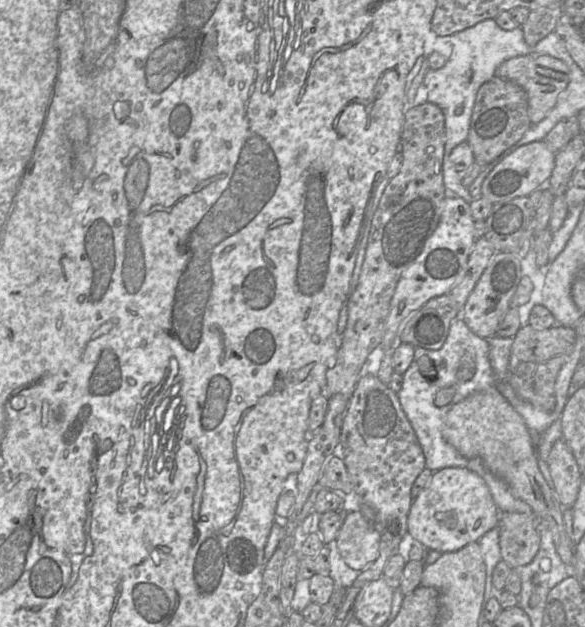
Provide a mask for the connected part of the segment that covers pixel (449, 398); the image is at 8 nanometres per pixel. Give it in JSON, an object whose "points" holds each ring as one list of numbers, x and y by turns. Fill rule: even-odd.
{"points":[[455,318,450,325,444,345,437,350,415,347,414,359,402,376,403,386,397,395,423,450,426,467,433,472,448,467,467,468,477,473,485,481,500,512,519,512,532,515,533,519,534,512,532,508,516,497,510,487,495,476,480,459,462,456,443,437,443,423,453,405,474,393,496,386,495,376,489,360,488,339,477,336,462,318],[465,354,471,354,476,364,476,372,472,379,459,382,457,380,457,371,461,358],[424,356,431,359,436,368,436,376,433,378,425,375,425,372,429,372,429,370,422,372,419,369,418,360]]}

